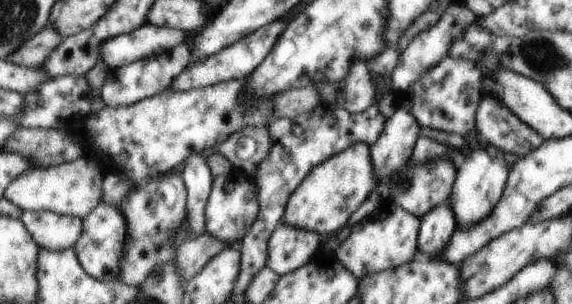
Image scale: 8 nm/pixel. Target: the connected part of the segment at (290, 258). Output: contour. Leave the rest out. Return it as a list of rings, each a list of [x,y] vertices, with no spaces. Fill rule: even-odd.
[[[280,222],[267,241],[266,267],[278,276],[307,265],[317,253],[320,235]]]

